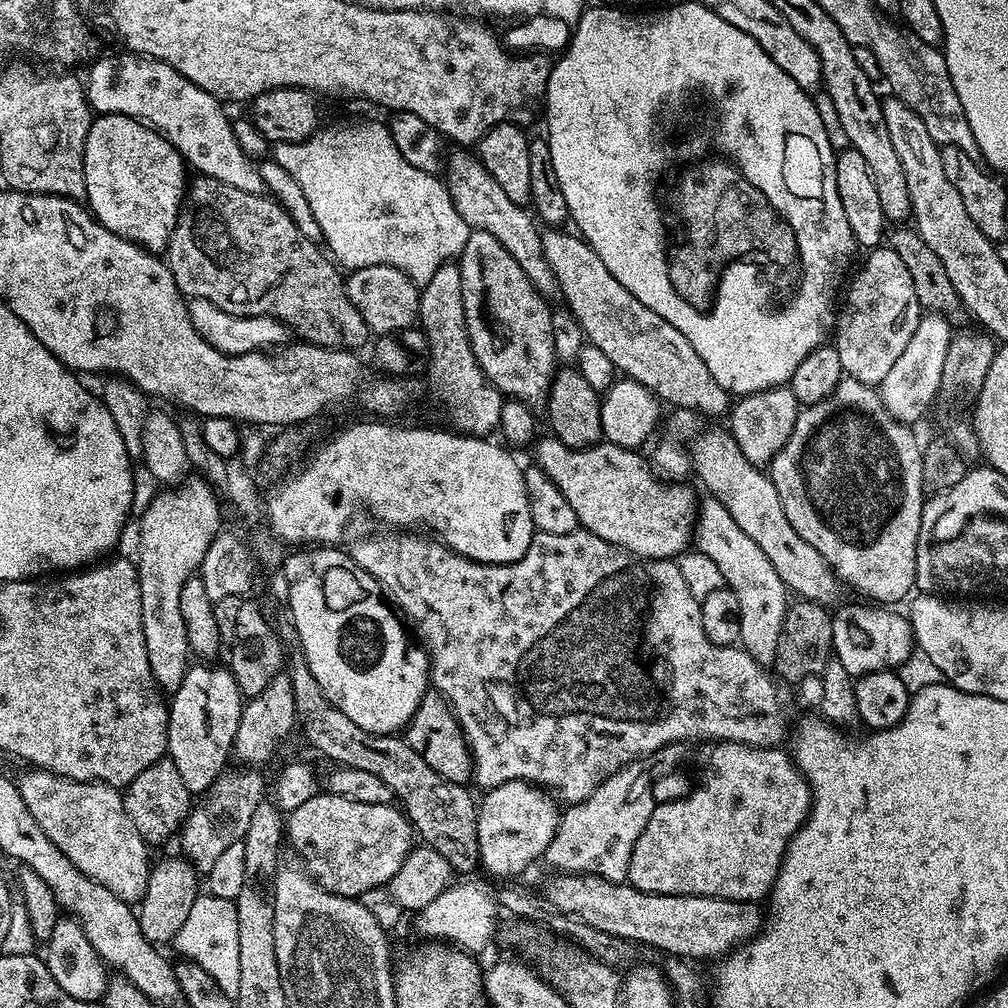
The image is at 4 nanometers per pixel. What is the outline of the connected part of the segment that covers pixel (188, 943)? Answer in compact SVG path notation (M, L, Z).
M211 894L197 895L186 922L182 922L182 930L178 930L174 947L183 959L198 962L218 982L222 994L235 998L238 994L238 914L233 901Z

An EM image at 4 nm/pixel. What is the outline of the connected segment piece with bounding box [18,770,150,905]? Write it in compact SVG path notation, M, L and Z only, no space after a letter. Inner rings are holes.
M28 770L24 777L19 778L18 787L22 794L22 802L26 802L26 810L34 814L46 838L50 838L50 842L54 842L54 846L58 846L58 850L62 850L62 854L66 854L66 858L70 858L70 862L74 862L74 866L82 870L82 874L106 886L106 890L118 894L118 898L122 898L127 904L135 905L144 897L150 871L150 848L142 834L138 834L134 822L130 822L124 809L124 797L117 789L111 788L109 784L87 780L67 780L64 776L56 776L43 770Z

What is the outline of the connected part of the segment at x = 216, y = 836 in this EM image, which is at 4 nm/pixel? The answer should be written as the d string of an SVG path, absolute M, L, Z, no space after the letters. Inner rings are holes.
M240 770L244 772L225 771L208 789L204 800L189 811L187 820L182 825L178 841L184 847L183 855L197 873L207 874L214 867L214 862L231 845L243 841L246 830L250 830L250 818L254 818L254 810L265 803L264 780L256 770Z

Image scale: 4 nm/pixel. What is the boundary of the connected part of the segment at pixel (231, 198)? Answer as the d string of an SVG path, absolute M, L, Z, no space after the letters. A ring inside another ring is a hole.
M197 175L195 179L196 181L193 184L191 181L187 185L186 199L181 207L180 216L176 220L174 230L170 234L166 249L166 263L172 272L172 277L178 286L178 290L184 297L195 297L198 300L214 302L214 306L218 306L235 316L272 316L276 320L283 320L295 335L296 332L300 335L299 339L301 341L309 344L319 344L321 348L356 350L359 349L358 346L364 339L369 339L370 333L366 322L362 318L362 314L358 314L358 310L348 297L346 280L342 275L341 269L325 255L317 241L306 238L306 234L302 234L302 230L298 230L298 226L294 226L294 222L276 200L269 198L267 195L255 196L254 194L246 194L246 190L238 190L235 186L218 182L218 178Z

